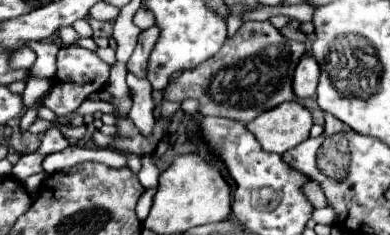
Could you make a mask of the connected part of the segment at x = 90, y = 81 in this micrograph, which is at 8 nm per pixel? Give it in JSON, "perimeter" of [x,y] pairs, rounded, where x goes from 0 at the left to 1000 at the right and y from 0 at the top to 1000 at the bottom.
{"perimeter":[[[162,196],[146,238],[146,306],[131,340],[131,391],[110,451],[131,460],[146,494],[177,494],[192,477],[208,434],[223,417],[223,400],[264,383],[279,332],[279,272],[269,272],[259,247],[249,247],[238,221],[208,204],[208,196]]]}

